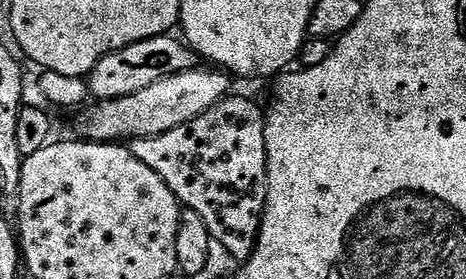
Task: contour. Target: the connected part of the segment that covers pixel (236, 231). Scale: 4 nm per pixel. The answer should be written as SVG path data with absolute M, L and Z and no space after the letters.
M230 95L211 107L211 111L191 119L191 123L183 123L183 127L132 142L131 151L140 161L147 163L147 167L151 167L151 171L155 171L155 175L167 183L167 187L171 187L184 208L195 211L203 218L207 231L218 246L222 245L237 263L244 263L257 246L269 194L266 136L267 117L264 112L261 114L260 107L245 97Z

